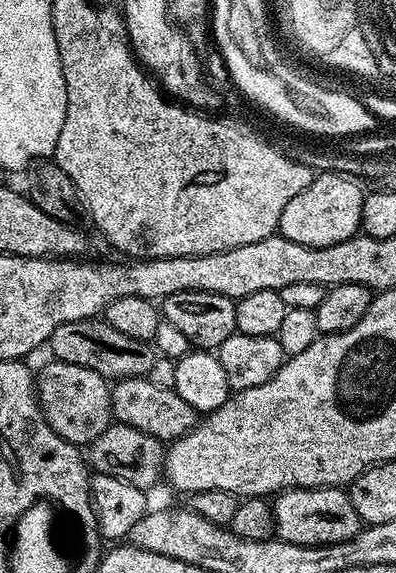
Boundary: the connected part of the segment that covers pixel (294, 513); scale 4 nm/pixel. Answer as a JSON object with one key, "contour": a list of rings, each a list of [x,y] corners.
{"contour":[[[287,487],[272,503],[277,538],[301,547],[328,547],[356,537],[364,522],[349,497],[338,494],[342,493],[316,494],[313,487]]]}

